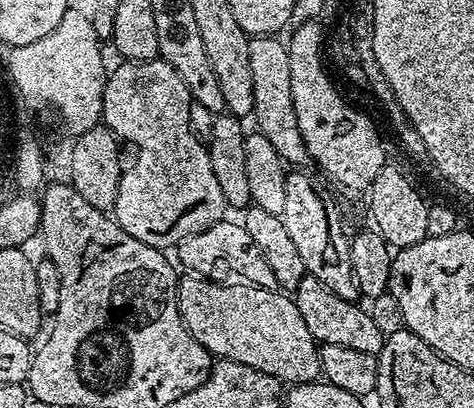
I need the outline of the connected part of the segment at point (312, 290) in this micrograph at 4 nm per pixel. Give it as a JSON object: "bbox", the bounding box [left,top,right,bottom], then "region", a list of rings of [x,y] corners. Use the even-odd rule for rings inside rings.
{"bbox":[293,277,385,355],"region":[[[303,277],[298,288],[293,291],[293,300],[297,311],[301,311],[301,319],[305,319],[305,327],[309,327],[313,339],[319,345],[353,347],[353,351],[376,355],[383,350],[385,329],[362,309],[362,304],[341,299],[341,295],[333,295],[333,291],[329,291],[329,287],[325,287],[325,283],[316,277]]]}

